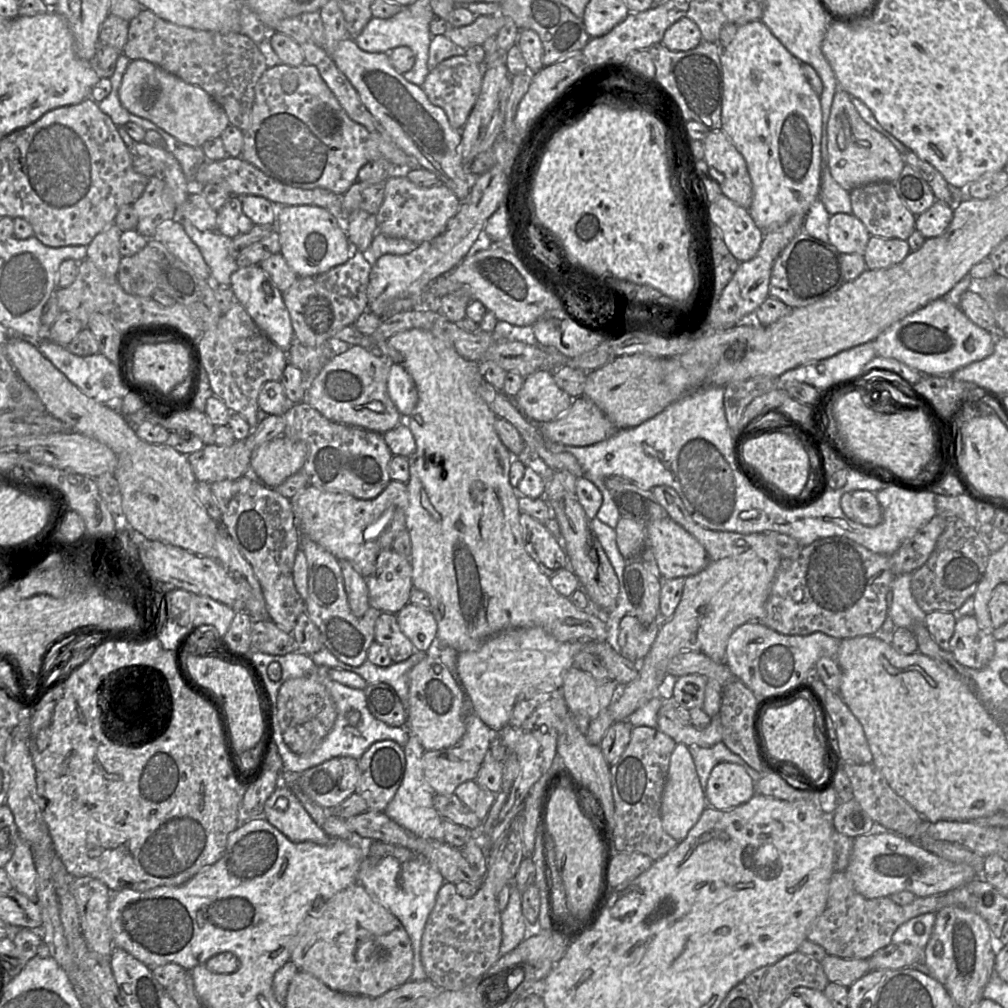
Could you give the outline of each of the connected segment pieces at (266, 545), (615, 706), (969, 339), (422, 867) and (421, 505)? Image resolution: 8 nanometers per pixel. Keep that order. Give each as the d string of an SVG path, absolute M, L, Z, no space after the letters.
M252 475L214 482L210 488L222 512L222 526L251 564L259 580L268 618L283 631L292 634L299 615L305 611L305 601L293 580L293 566L300 548L300 531L290 499Z
M666 485L656 486L652 493L657 502L666 510L668 517L690 533L706 550L709 562L698 574L685 579L681 600L668 620L663 620L657 637L648 654L639 664L638 677L620 691L608 711L614 722L626 721L628 717L645 703L657 696L657 690L667 674L667 665L676 655L683 652L700 652L716 663L725 663L727 642L731 634L742 624L750 621L761 621L766 616L766 602L781 562L781 557L769 543L765 533L741 534L719 532L702 528L696 524L687 512L678 493Z
M939 298L893 323L874 341L877 356L895 359L927 375L951 376L956 370L990 356L996 336L973 323L959 306Z
M386 856L375 864L371 864L371 860L365 857L358 872L358 882L374 901L391 912L405 928L413 948L413 971L410 981L428 979L421 961L422 936L435 906L437 894L445 882L440 872L423 856L409 861Z
M410 329L398 332L388 339L388 344L396 349L403 357L402 365L415 382L418 391L418 402L409 415L409 428L415 438L416 449L408 457L409 480L407 484L408 507L406 510L406 528L411 539L410 563L412 565L413 588L426 592L431 601L430 610L437 621L437 642L451 647L458 653L474 651L489 637L518 627L540 626L560 642L574 641L607 641L611 634L611 627L603 616L593 616L575 607L568 598L559 594L552 586L550 577L543 574L538 564L531 558L525 548L523 532L520 525L519 494L510 484L510 467L513 455L500 440L494 422L496 415L478 394L478 387L484 379L480 361L471 361L460 356L456 350L444 341L435 337L431 332L422 329Z

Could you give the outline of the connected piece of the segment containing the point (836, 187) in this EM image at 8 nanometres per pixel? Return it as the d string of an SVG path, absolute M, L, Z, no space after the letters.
M828 152L821 153L821 158L827 158L827 164L822 169L819 200L830 216L837 213L852 214L849 192L844 190L830 174Z

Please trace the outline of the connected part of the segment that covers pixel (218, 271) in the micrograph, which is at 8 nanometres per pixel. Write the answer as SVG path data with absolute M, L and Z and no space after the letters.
M177 217L178 221L182 225L185 233L190 237L190 239L197 245L200 253L210 268L211 278L206 281L211 281L212 285L230 285L230 278L233 272L235 272L239 267L236 264L235 258L233 258L229 253L229 246L232 239L219 233L217 230L198 230L189 220L185 218Z

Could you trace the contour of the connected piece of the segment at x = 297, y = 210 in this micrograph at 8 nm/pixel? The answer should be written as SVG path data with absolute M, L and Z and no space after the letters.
M289 205L277 208L276 231L280 253L298 277L325 273L345 263L352 252L352 244L340 228L337 218L328 210L313 205Z

